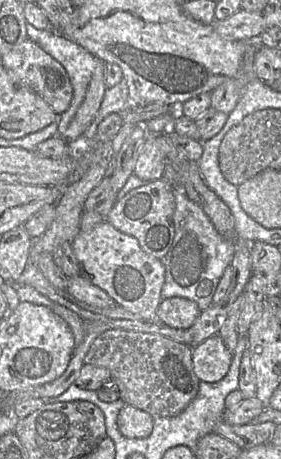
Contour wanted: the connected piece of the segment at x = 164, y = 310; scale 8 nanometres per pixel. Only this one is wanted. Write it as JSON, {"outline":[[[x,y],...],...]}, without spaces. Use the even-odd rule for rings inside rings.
{"outline":[[[182,297],[162,300],[156,311],[161,323],[176,329],[190,328],[200,314],[201,311],[194,301]]]}

